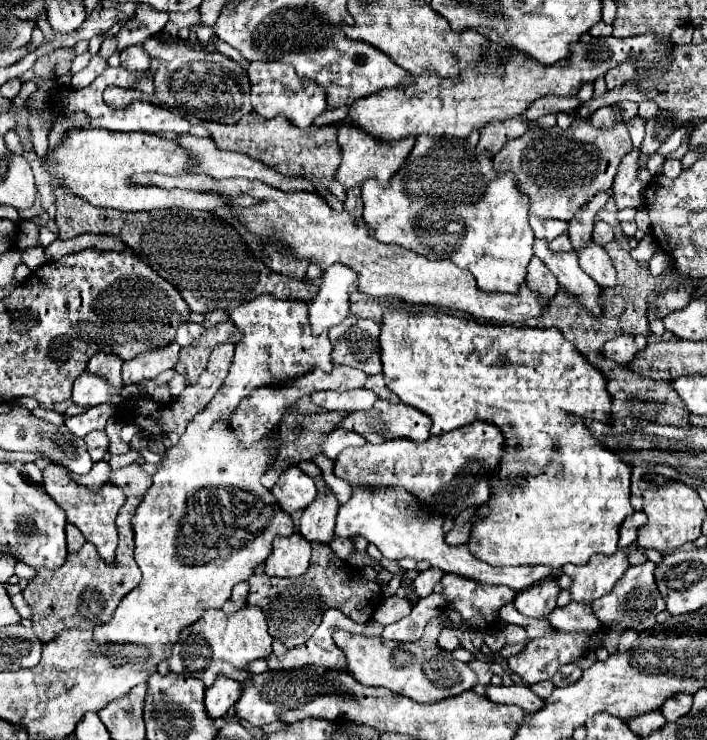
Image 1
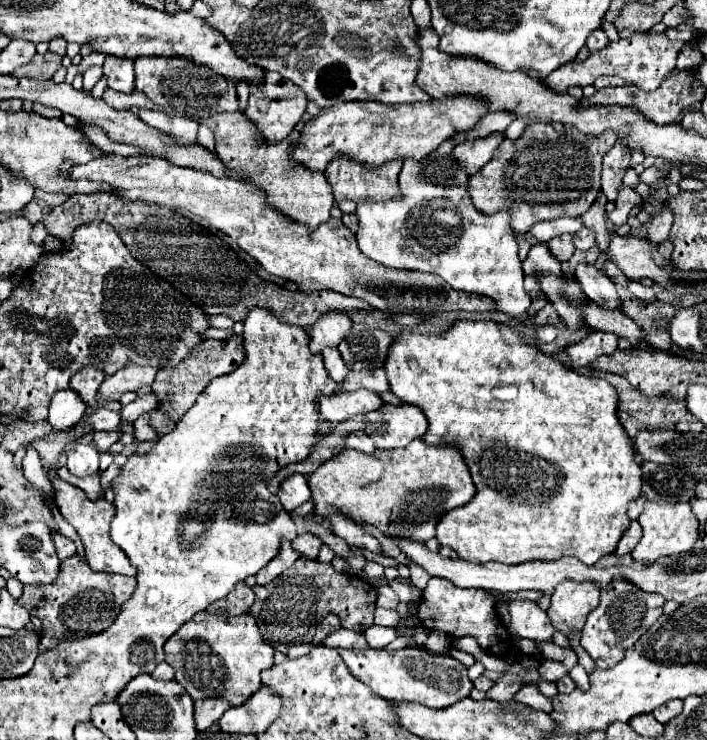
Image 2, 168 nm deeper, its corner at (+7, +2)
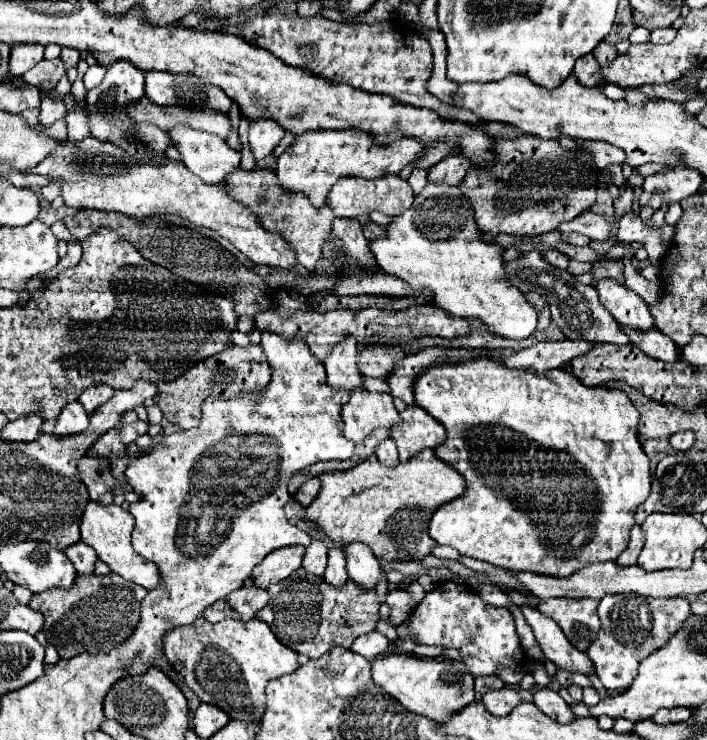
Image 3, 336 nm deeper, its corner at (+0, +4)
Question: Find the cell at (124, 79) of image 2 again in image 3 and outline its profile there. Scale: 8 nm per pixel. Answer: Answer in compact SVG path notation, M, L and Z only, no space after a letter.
M115 61L113 65L107 67L103 81L95 89L87 91L87 97L85 97L87 111L89 111L91 135L99 141L107 141L107 143L113 143L113 145L125 149L137 161L153 159L155 151L151 147L143 145L141 139L137 139L137 133L135 133L135 127L133 127L135 123L127 115L127 109L123 109L123 107L139 101L143 95L145 95L145 75L139 69L133 69L133 65L129 65L127 61L121 61L121 63Z

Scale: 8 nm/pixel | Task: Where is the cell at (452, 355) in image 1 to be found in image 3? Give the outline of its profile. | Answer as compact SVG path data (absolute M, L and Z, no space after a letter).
M479 357L467 363L443 363L427 369L425 375L415 381L415 403L445 425L447 441L435 447L435 455L447 465L451 465L455 471L459 471L465 479L463 495L439 505L431 515L429 535L437 545L449 545L465 557L487 561L509 571L529 571L551 577L569 577L581 567L595 561L615 561L621 551L625 551L629 531L635 525L635 509L649 497L651 471L649 459L639 443L639 413L629 403L623 391L607 387L585 387L581 385L581 381L577 381L571 373L565 373L563 369L555 369L549 373L521 373L519 369L505 369L501 361L489 361L487 357Z

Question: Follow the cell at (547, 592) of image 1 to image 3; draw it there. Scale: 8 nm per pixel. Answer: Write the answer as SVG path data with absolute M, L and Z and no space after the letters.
M523 607L523 615L531 625L535 639L543 649L543 655L551 663L569 673L583 673L583 675L591 673L593 663L589 661L589 657L573 649L573 645L569 645L567 637L561 633L561 629L557 629L557 623L549 621L549 617L541 617L541 613L537 613L537 609L531 607Z

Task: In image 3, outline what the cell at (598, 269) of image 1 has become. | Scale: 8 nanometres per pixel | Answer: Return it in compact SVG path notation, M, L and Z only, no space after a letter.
M603 279L595 287L603 307L617 319L619 325L637 331L649 331L653 327L649 305L637 293L629 291L625 285L619 285L611 279Z

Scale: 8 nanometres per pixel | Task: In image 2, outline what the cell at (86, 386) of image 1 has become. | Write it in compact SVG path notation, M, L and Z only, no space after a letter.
M62 389L56 391L50 403L50 413L48 413L48 423L54 429L72 429L84 415L86 403L78 397L74 389Z

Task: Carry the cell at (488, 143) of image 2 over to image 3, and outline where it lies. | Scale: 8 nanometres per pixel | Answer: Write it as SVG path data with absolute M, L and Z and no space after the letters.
M449 155L443 161L439 161L437 165L433 165L427 173L427 179L433 183L445 183L445 185L459 185L461 179L465 177L469 169L469 161L465 161L465 157L457 157L457 155Z

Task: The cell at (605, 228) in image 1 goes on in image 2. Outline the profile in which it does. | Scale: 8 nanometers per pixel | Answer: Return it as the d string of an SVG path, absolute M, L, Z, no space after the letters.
M582 227L576 235L574 235L574 245L576 249L582 249L582 251L588 251L596 245L596 233L588 227Z

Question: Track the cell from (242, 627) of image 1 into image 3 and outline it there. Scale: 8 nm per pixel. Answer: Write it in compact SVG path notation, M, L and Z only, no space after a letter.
M203 617L193 625L169 629L163 637L163 651L177 673L183 675L187 687L203 701L223 709L229 719L259 723L265 713L265 687L271 679L297 671L297 653L279 643L269 625L259 619L247 623L225 619L209 623Z

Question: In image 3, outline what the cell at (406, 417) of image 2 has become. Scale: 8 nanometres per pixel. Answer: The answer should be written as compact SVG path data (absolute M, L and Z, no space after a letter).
M419 405L407 407L401 419L403 423L391 429L391 439L399 449L401 463L413 459L421 449L435 449L447 437L445 427Z

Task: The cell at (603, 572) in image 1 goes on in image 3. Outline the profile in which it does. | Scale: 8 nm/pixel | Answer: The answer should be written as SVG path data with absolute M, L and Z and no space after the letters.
M553 599L553 601L541 601L537 611L553 619L573 647L577 647L579 651L587 651L599 631L597 605L599 601L589 599L585 601Z

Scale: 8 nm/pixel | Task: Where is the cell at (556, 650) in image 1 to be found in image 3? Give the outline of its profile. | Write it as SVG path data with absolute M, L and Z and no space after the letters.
M505 687L505 689L499 689L499 691L489 691L489 693L483 695L485 709L495 717L509 715L519 703L521 703L521 697L513 687Z

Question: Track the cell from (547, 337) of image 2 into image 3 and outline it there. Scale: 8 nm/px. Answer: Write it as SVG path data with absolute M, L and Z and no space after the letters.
M427 183L423 193L415 199L413 207L407 209L403 215L395 217L391 225L385 227L387 235L375 241L369 241L371 251L379 263L379 267L407 281L413 289L431 289L435 293L437 305L457 317L469 317L481 321L489 333L505 339L527 339L537 329L537 313L527 303L525 295L513 285L507 285L503 275L503 247L487 245L479 239L479 229L475 225L473 207L469 207L467 197L461 195L457 187L451 185L435 185Z

